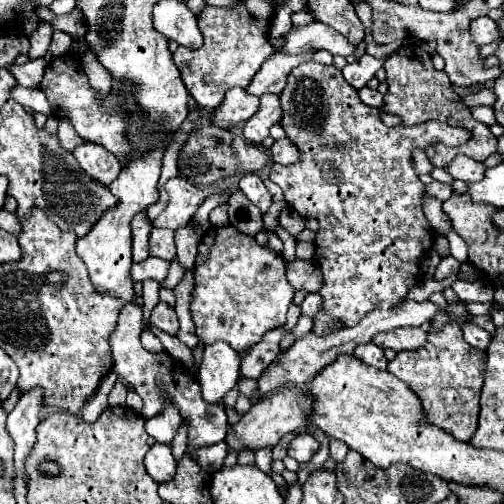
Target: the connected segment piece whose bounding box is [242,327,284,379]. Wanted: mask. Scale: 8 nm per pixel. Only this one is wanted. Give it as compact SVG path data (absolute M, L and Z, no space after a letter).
M276 327L264 335L260 343L256 343L248 355L242 357L242 375L244 377L254 377L268 367L268 363L274 363L280 351L280 341L284 337L284 329Z

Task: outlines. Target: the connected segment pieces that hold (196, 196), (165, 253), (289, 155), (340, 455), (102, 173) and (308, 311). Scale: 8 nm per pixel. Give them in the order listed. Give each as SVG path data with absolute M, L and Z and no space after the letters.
M182 177L168 179L166 191L168 191L168 205L154 219L154 227L168 227L168 229L186 227L192 221L194 213L200 209L202 201L206 199L204 191Z
M152 229L148 251L150 251L152 257L162 257L166 261L172 261L176 257L174 231L168 231L168 229Z
M288 137L274 141L274 147L270 149L270 153L272 153L270 157L272 163L280 163L280 165L292 165L300 157L300 149Z
M330 439L330 455L336 459L336 463L342 463L348 453L348 445L340 443L338 439Z
M84 141L84 145L76 147L74 157L82 165L82 169L94 181L98 181L102 185L110 185L118 177L118 173L122 169L118 159L108 149L100 147L98 143L92 143L92 141Z
M308 293L306 297L304 297L304 301L302 301L302 313L304 315L308 315L308 317L314 317L316 313L318 313L318 309L320 309L320 295L318 293Z

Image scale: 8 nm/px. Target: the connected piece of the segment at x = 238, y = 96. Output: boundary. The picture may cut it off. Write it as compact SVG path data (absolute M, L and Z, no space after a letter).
M234 87L226 93L224 103L216 109L216 125L218 127L232 127L238 121L250 119L258 111L260 99L256 95L248 95L246 89Z

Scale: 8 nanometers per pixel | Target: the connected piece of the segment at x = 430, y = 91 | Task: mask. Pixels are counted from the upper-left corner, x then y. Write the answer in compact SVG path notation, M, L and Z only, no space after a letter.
M406 45L400 47L398 51L394 51L388 59L388 63L384 65L386 73L388 73L388 95L384 97L384 107L382 111L388 113L396 113L402 117L402 123L408 125L416 125L416 123L424 123L430 119L440 119L458 127L468 127L472 133L472 139L468 143L464 143L462 147L446 147L446 145L436 145L436 147L428 147L428 159L432 161L434 167L448 167L448 163L454 159L454 155L458 153L466 153L468 157L474 157L476 161L484 161L486 157L490 157L492 153L496 153L498 149L498 139L492 135L490 127L476 121L472 117L472 109L468 105L464 105L462 97L452 89L452 83L446 75L446 71L436 71L432 67L432 59L426 51L420 49L420 45Z

